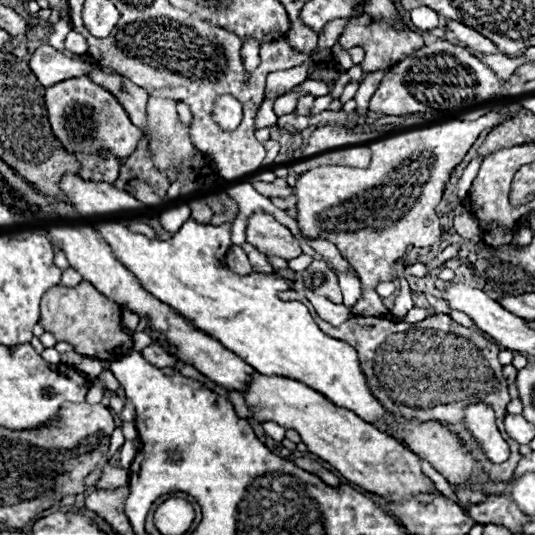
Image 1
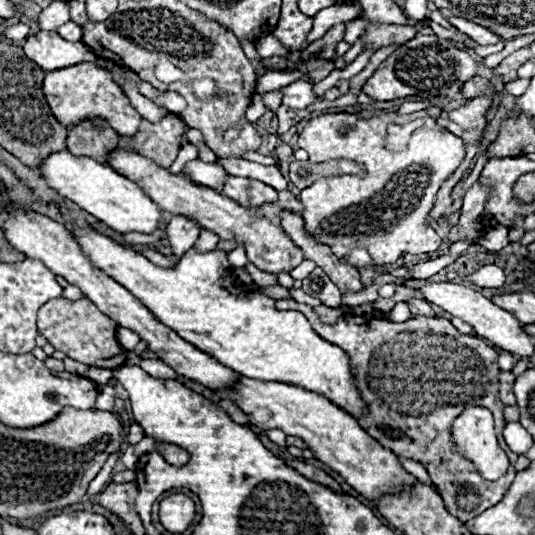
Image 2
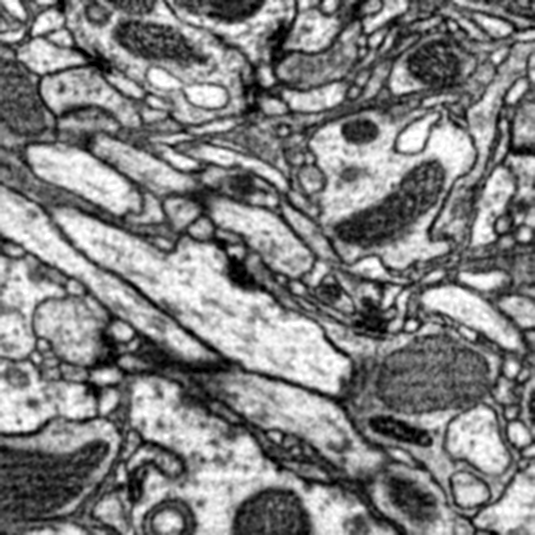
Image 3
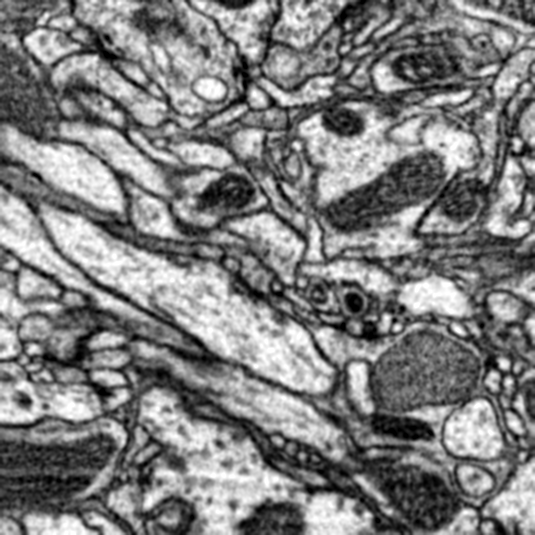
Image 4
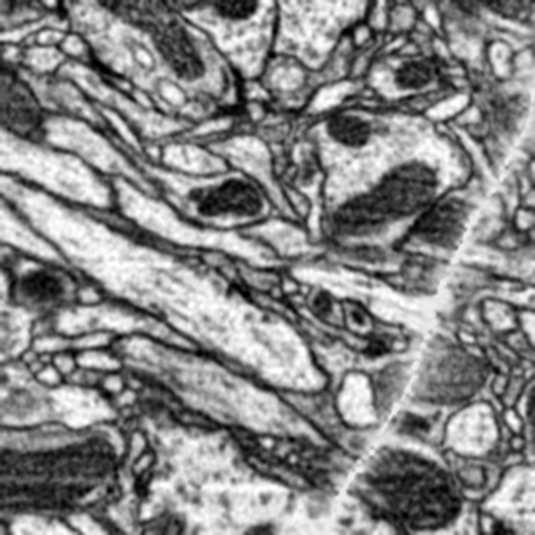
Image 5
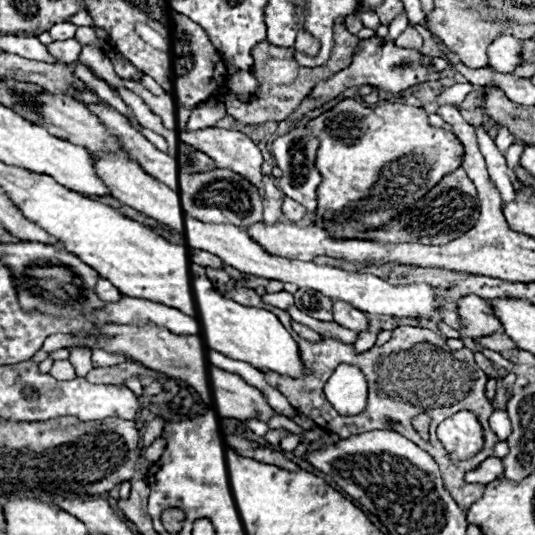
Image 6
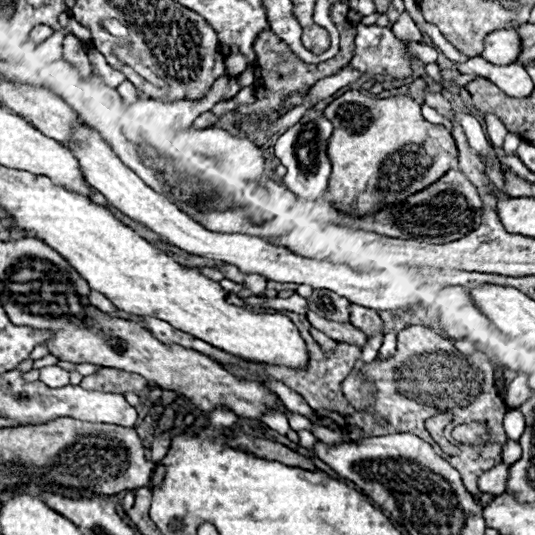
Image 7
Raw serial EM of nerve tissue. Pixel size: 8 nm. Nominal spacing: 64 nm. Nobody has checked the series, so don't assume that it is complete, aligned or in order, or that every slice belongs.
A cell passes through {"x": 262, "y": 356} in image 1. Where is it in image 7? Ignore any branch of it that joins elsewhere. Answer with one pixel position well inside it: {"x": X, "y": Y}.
{"x": 140, "y": 278}

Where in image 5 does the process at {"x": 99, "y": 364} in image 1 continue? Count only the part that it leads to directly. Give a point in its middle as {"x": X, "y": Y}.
{"x": 115, "y": 385}

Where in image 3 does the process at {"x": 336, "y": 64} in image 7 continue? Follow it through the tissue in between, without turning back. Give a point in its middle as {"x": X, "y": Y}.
{"x": 305, "y": 71}

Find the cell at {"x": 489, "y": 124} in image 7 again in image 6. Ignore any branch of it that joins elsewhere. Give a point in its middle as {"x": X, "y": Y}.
{"x": 504, "y": 139}

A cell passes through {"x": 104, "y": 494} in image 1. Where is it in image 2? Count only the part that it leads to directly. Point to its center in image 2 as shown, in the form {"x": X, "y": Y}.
{"x": 123, "y": 505}

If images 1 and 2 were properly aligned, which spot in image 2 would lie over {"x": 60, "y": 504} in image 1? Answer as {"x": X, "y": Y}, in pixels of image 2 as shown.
{"x": 72, "y": 505}

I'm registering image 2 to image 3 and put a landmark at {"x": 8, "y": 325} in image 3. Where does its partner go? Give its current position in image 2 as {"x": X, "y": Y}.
{"x": 11, "y": 325}

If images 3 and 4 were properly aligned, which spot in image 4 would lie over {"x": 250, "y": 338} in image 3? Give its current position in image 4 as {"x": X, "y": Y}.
{"x": 254, "y": 347}

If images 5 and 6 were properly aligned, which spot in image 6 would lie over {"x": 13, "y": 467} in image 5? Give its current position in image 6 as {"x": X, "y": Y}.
{"x": 21, "y": 461}

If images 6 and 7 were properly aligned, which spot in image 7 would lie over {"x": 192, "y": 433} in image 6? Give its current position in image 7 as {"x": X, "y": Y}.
{"x": 192, "y": 440}

